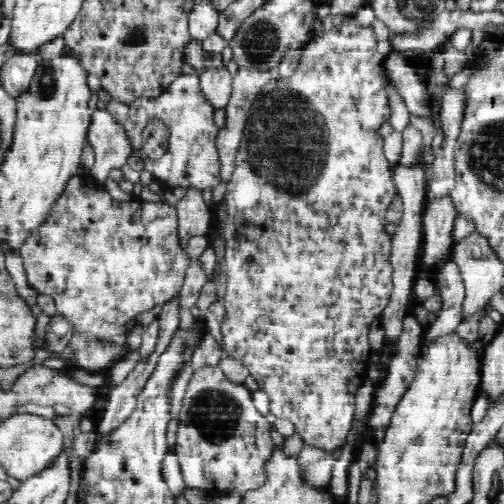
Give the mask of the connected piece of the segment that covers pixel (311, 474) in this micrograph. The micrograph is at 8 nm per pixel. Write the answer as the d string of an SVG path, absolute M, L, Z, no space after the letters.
M311 444L305 446L300 452L300 462L305 468L305 475L311 484L316 486L327 486L334 470L334 464L342 456L344 444L332 451L314 447Z

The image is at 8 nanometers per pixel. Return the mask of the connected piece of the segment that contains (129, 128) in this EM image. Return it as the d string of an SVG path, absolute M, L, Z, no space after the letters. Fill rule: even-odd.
M182 73L166 86L158 96L138 96L129 103L127 120L123 124L130 152L136 152L142 159L144 170L150 172L162 191L198 187L200 191L215 189L220 183L220 163L216 153L217 124L212 118L213 106L206 100L199 85L198 73L194 75ZM151 120L158 120L170 131L170 144L166 154L158 160L150 158L142 148L143 132Z

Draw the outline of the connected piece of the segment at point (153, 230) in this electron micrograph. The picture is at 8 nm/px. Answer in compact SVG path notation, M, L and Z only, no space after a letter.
M85 173L78 174L66 184L51 205L47 218L25 237L17 252L22 258L28 284L36 294L50 296L57 314L72 325L73 333L67 346L72 352L73 367L91 374L107 373L129 353L128 348L120 350L120 336L124 336L120 328L134 316L166 303L172 294L181 290L190 257L180 249L177 219L177 209L164 200L156 203L139 200L118 202L102 183L95 181L92 174Z

